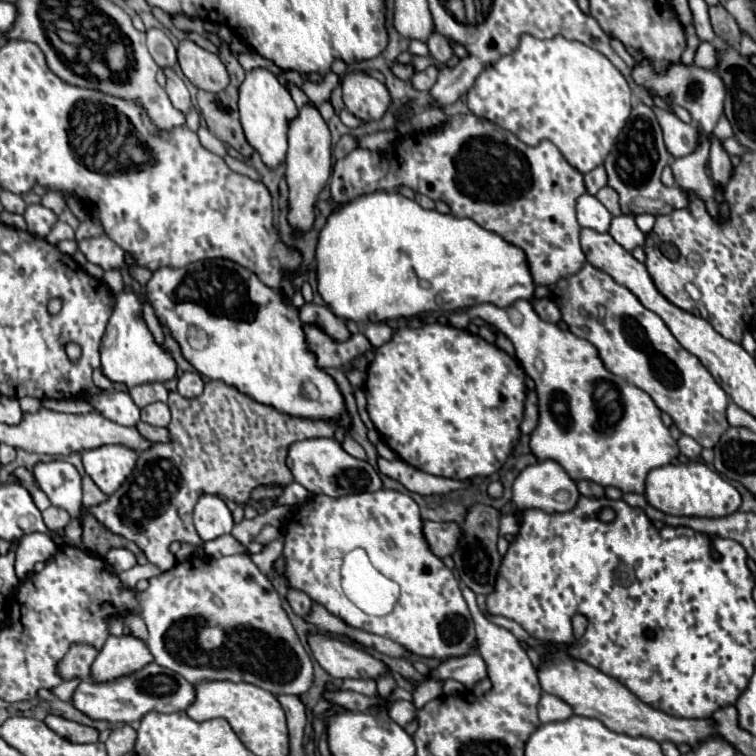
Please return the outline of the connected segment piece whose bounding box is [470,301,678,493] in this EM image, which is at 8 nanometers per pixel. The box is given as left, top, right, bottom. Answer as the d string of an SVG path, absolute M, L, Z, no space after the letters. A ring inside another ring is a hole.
M516 301L512 305L512 311L520 313L518 325L510 319L510 307L500 309L496 305L482 303L482 305L474 305L470 311L474 311L476 317L484 319L486 323L502 331L514 343L516 357L520 359L522 367L536 383L540 419L538 419L538 427L532 433L530 449L538 457L538 461L552 459L560 463L574 481L590 479L590 481L600 483L602 487L608 487L608 485L618 487L624 493L644 493L646 473L650 469L668 465L670 461L678 457L678 445L672 439L668 427L662 423L660 409L654 405L650 395L630 385L626 379L610 373L602 365L594 345L590 345L586 339L580 339L570 331L562 331L554 323L542 321L534 313L530 301ZM538 359L542 361L542 371L536 367Z

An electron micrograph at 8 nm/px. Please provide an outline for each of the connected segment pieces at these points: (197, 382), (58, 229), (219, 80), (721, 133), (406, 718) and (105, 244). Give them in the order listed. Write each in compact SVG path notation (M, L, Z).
M196 371L192 373L182 373L178 377L178 393L182 397L198 397L204 389L204 383Z
M58 221L58 223L54 225L50 237L46 237L46 241L50 241L50 243L54 245L54 243L58 243L58 241L62 241L62 239L74 239L74 231L72 231L72 227L70 227L68 223Z
M184 39L178 45L178 61L184 75L198 87L210 93L226 89L230 83L228 71L218 55L198 47L194 41Z
M724 115L721 116L712 134L720 140L725 140L734 136L732 126Z
M396 701L390 709L388 715L394 723L398 723L400 727L404 727L406 723L410 723L416 717L416 707L412 701Z
M100 235L100 237L88 237L82 239L78 243L78 249L86 255L86 259L98 267L102 267L104 271L110 269L124 269L126 261L124 261L124 251L120 245L116 245L110 237Z

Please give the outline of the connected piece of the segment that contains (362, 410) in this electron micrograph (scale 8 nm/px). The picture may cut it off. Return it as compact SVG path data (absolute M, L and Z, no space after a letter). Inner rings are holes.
M356 389L354 391L354 396L356 399L359 415L363 421L363 423L366 425L366 427L370 430L374 428L374 425L372 421L369 418L369 415L366 410L366 393L363 389Z

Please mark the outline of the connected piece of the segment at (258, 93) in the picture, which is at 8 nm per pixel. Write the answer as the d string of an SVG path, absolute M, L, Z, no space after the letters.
M252 69L246 73L246 79L238 89L238 109L240 109L240 123L248 143L260 153L262 161L270 169L274 169L278 163L286 159L288 123L298 115L298 107L294 105L288 89L276 79L274 73L266 69Z

